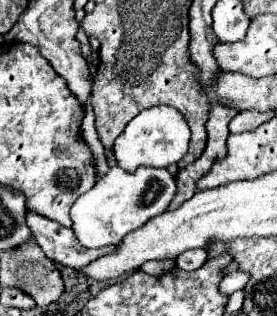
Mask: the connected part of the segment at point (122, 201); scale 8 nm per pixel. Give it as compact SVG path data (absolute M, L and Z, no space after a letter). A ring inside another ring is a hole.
M112 167L104 177L98 177L96 185L88 193L80 195L72 205L72 229L84 247L118 245L130 231L142 227L148 219L160 215L162 211L168 211L176 189L176 177L168 169L138 167L136 171L128 173L120 167Z

